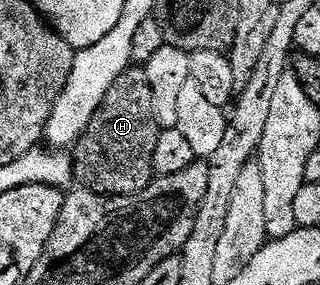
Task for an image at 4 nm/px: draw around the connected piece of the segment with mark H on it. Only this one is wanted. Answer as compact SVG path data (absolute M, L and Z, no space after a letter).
M132 67L124 71L109 89L109 95L93 115L89 127L79 138L73 149L74 180L90 193L100 193L103 197L128 197L145 191L153 180L153 147L157 147L160 135L159 124L155 122L153 111L153 87L149 87L146 68Z

